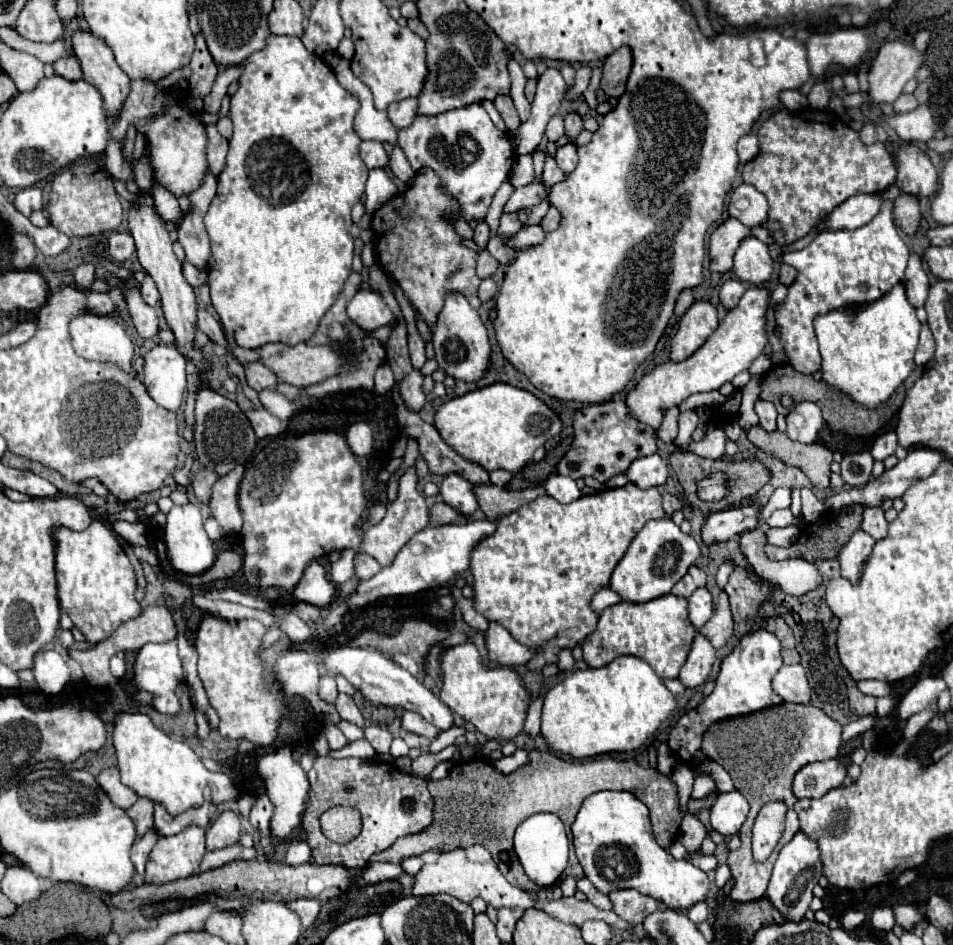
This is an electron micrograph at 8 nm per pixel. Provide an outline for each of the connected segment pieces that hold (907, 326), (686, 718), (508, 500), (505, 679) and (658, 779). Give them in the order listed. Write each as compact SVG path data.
M903 284L893 286L883 298L857 310L835 310L815 318L815 334L823 356L823 380L849 394L855 402L877 408L915 368L913 354L919 342L921 322L907 302Z
M757 630L755 634L743 636L739 640L739 644L721 664L715 690L693 712L683 714L669 734L669 748L673 748L673 752L681 762L693 766L695 770L699 764L707 760L707 756L701 752L701 744L703 744L703 732L707 732L711 724L717 724L719 720L729 720L735 716L747 716L751 712L759 712L783 702L771 690L771 678L779 672L783 664L779 650L781 650L779 640L767 630Z
M485 484L485 486L475 486L475 496L479 500L479 508L485 512L485 516L489 520L507 516L511 512L515 512L517 508L521 508L523 504L535 500L535 496L545 494L543 488L527 488L527 490L505 490L493 484Z
M459 644L447 648L441 658L441 668L443 668L443 688L439 694L441 700L463 720L471 722L481 734L485 734L487 738L511 740L523 730L529 694L521 686L521 678L513 668L503 666L485 668L473 644Z
M531 750L529 762L507 776L499 774L491 766L491 762L481 758L455 764L447 778L429 782L429 792L435 800L435 816L433 816L431 828L415 836L399 838L391 848L387 848L387 852L379 852L371 860L399 864L401 860L409 856L419 856L427 850L445 852L445 850L455 850L455 848L463 848L471 844L485 846L493 856L505 850L509 852L511 858L515 858L515 852L513 852L515 828L525 818L537 812L553 812L563 820L570 840L569 864L565 868L565 876L573 876L575 880L579 880L585 874L574 851L571 825L583 800L601 790L635 792L635 796L643 800L643 804L647 804L649 808L653 836L661 848L669 848L671 842L677 838L681 812L677 804L677 788L673 788L673 782L667 776L657 774L657 770L653 768L643 768L637 762L617 762L617 760L595 758L581 764L581 762L565 762L551 752Z

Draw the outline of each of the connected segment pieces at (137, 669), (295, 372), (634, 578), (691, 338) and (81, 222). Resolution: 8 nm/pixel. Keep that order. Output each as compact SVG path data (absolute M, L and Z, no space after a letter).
M177 637L168 641L167 644L145 644L135 660L133 666L133 680L137 690L145 690L149 694L153 694L151 706L161 712L161 714L169 714L169 716L179 716L183 712L179 696L177 696L177 684L183 680L183 668L181 668L181 658L177 654Z
M305 342L289 348L285 344L265 344L259 348L259 362L267 364L267 368L271 368L271 372L275 372L275 376L281 382L293 384L297 388L307 388L313 384L323 382L325 378L337 374L339 366L345 362L345 358L341 354L337 354L335 350L331 350L331 346L307 346Z
M669 518L649 520L645 528L633 538L629 550L617 564L609 586L627 602L649 602L653 598L669 594L673 584L687 574L689 566L697 558L699 544L689 534L683 534L677 524L673 524Z
M695 302L679 322L679 330L671 340L671 360L679 362L691 356L717 330L717 308L711 302Z
M87 158L73 164L67 172L61 172L53 178L53 190L49 194L49 220L51 226L65 232L67 236L83 236L83 234L105 234L113 232L121 226L123 208L113 188L109 174L105 176L103 168L97 160Z

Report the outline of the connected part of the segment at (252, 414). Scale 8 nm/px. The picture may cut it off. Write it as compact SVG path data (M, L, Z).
M261 408L261 410L249 410L249 412L245 412L245 414L247 414L247 418L249 418L249 422L251 422L251 426L253 426L257 438L277 436L277 434L283 432L283 424L281 424L273 414L269 414L269 412L263 410L263 408Z

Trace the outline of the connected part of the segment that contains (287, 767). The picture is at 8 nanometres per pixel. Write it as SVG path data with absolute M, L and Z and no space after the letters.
M283 746L281 750L277 750L273 754L261 756L257 762L257 772L265 780L269 800L275 804L275 814L271 818L271 834L277 840L283 840L285 836L289 838L291 830L299 826L299 814L303 814L303 810L307 808L307 800L309 800L307 774L303 772L301 764L293 760L293 750L289 746Z

